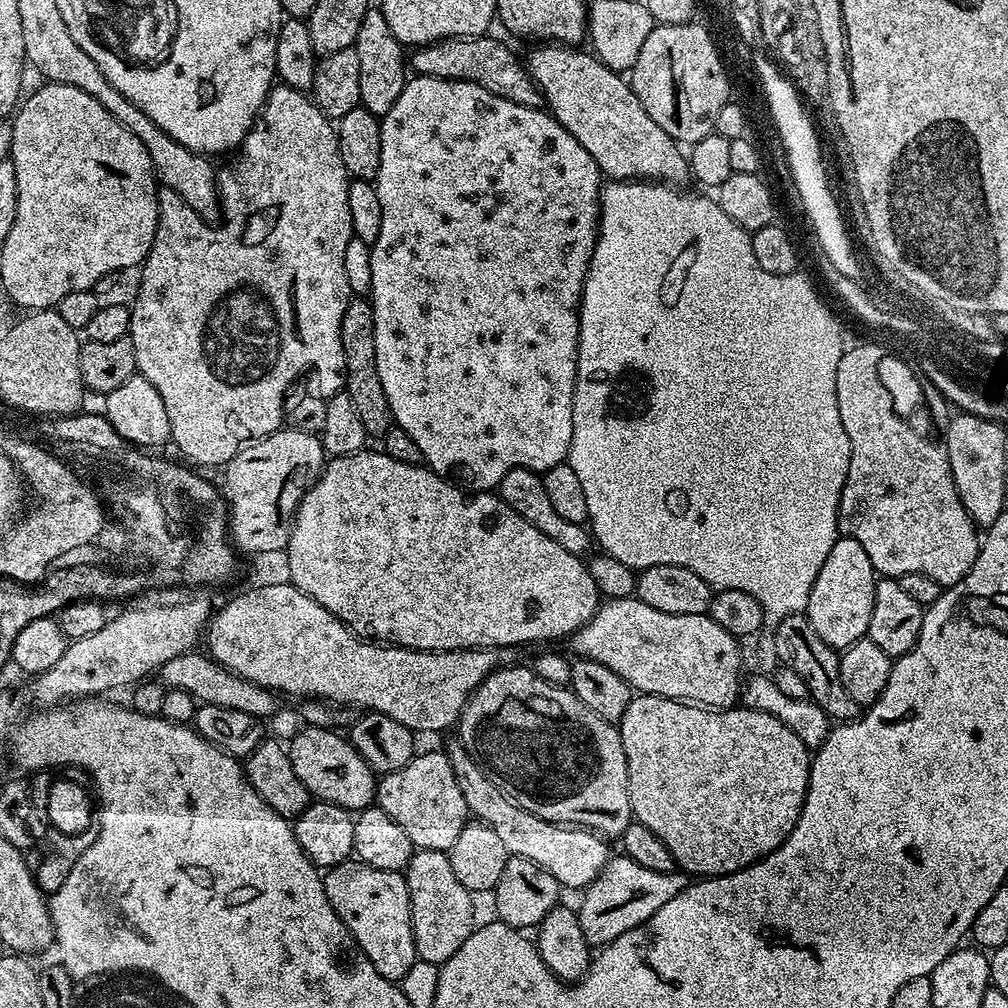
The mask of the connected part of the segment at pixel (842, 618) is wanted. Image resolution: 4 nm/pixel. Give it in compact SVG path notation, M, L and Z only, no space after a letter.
M841 535L834 542L834 550L830 550L826 562L822 562L818 578L814 578L814 590L810 590L806 609L810 626L814 626L822 642L843 650L867 637L870 614L874 614L877 579L876 567L870 562L866 550L862 550L862 542L854 542L854 538Z

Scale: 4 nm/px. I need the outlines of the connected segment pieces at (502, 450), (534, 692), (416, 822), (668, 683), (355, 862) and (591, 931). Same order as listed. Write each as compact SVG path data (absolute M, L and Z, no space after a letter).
M413 75L405 84L402 94L398 94L398 102L390 106L390 110L380 121L380 137L382 138L382 162L378 166L375 186L378 190L378 202L382 206L382 230L378 230L378 238L370 245L370 282L372 290L370 303L374 310L374 358L378 366L378 382L382 382L382 390L386 390L386 402L390 402L390 410L395 427L406 430L410 438L422 450L422 461L438 476L443 476L457 485L474 492L486 492L499 489L502 478L510 474L512 468L529 468L541 474L549 472L554 466L565 463L568 459L570 442L574 434L574 386L576 385L576 355L578 354L578 334L580 333L580 295L584 289L584 279L588 273L588 263L594 254L596 233L600 223L600 193L602 191L602 173L598 162L586 154L579 144L578 138L570 134L547 111L540 108L519 105L506 98L492 94L490 90L472 81L443 80L440 77Z
M501 666L490 673L484 681L472 691L468 704L460 713L458 743L475 758L484 769L485 774L493 780L505 794L518 806L522 806L539 820L549 820L555 824L567 824L577 828L586 828L605 838L623 837L626 826L633 823L634 817L630 806L630 790L628 789L628 771L626 770L626 750L622 750L622 738L619 727L615 723L604 720L590 706L586 706L567 687L548 684L543 678L536 676L531 667Z
M443 751L423 752L413 756L406 766L379 777L375 803L406 830L406 838L410 838L413 849L447 852L469 823L470 813L447 755Z
M635 595L618 598L617 600L605 599L590 618L590 622L586 622L577 632L572 633L570 643L572 643L572 648L576 651L575 655L579 659L602 662L602 666L614 670L614 674L618 674L618 678L622 678L632 689L640 694L665 696L671 700L683 700L706 708L719 710L733 707L737 703L742 687L742 675L740 676L741 641L737 637L731 636L726 630L722 630L722 626L718 626L718 622L714 622L707 614L666 614L662 610L654 610L654 606L646 606L646 602L637 600Z
M358 859L343 860L323 873L326 898L338 918L350 930L356 944L382 974L382 978L399 982L418 959L414 930L410 918L410 890L404 872L378 870Z
M613 855L598 878L583 889L581 896L584 897L578 903L580 925L586 942L589 946L603 946L630 930L642 928L654 913L674 898L674 894L682 894L689 883L689 877L683 871L646 870L646 866L638 866L638 862L629 856Z

